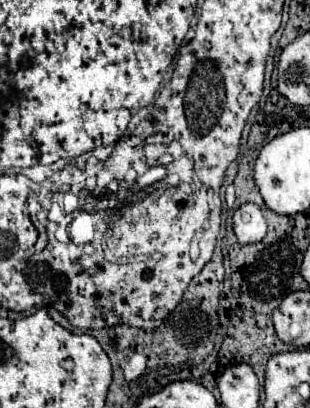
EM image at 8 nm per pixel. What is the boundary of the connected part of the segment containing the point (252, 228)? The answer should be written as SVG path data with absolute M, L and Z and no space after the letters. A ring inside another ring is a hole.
M245 203L233 213L233 231L239 243L259 243L265 233L265 217L255 203Z

